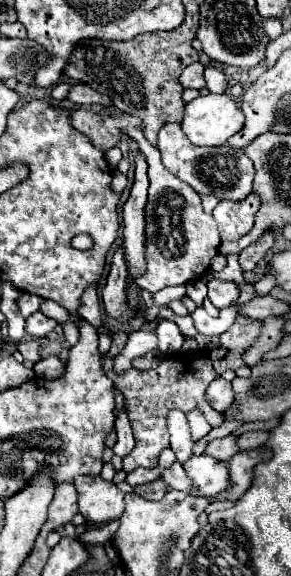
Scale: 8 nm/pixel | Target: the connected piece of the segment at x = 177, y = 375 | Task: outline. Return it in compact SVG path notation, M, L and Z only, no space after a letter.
M238 315L234 325L226 333L220 335L220 347L216 351L208 351L208 353L206 351L196 351L196 353L184 353L184 355L168 355L152 371L142 373L142 371L136 371L136 369L128 369L124 373L116 373L114 371L114 357L126 345L126 333L114 333L112 347L104 355L102 367L104 367L106 375L114 381L114 385L124 393L124 407L128 411L130 427L132 427L134 439L136 439L136 447L132 449L132 453L122 459L124 471L132 471L136 467L146 467L146 469L156 467L160 451L164 447L168 447L168 437L170 435L168 435L168 429L166 429L166 413L170 409L180 409L180 411L188 413L188 409L198 407L204 413L206 421L211 427L218 427L225 422L223 414L212 409L210 405L206 405L206 401L204 401L206 387L222 371L244 367L242 353L244 353L244 349L248 349L256 341L258 335L260 335L260 321Z

